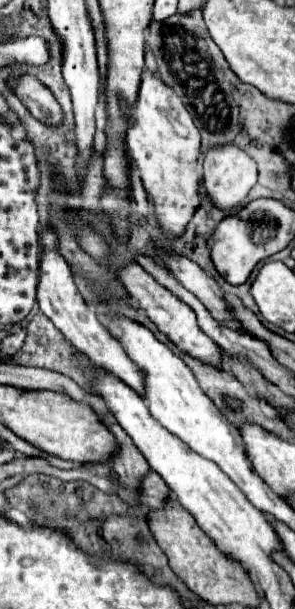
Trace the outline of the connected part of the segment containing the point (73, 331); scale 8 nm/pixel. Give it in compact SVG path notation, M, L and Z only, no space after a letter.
M50 227L44 229L42 243L44 243L46 251L44 251L44 257L40 261L40 283L38 283L40 311L62 331L62 335L78 351L82 351L86 357L90 357L94 361L94 365L110 371L112 375L116 375L118 379L122 379L124 383L134 387L136 393L140 393L142 375L138 375L138 369L134 367L134 363L130 363L126 359L126 353L122 351L122 347L118 347L118 343L114 343L114 337L106 331L106 327L98 321L96 313L88 309L86 301L78 293L78 289L76 289L74 281L72 281L72 271L70 271L66 259L58 253L58 239L56 239L56 235L54 235L54 231Z

